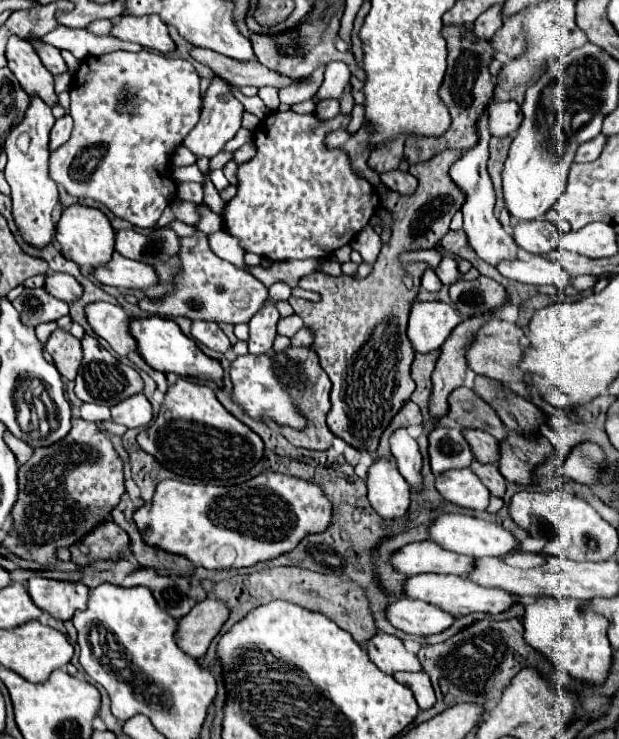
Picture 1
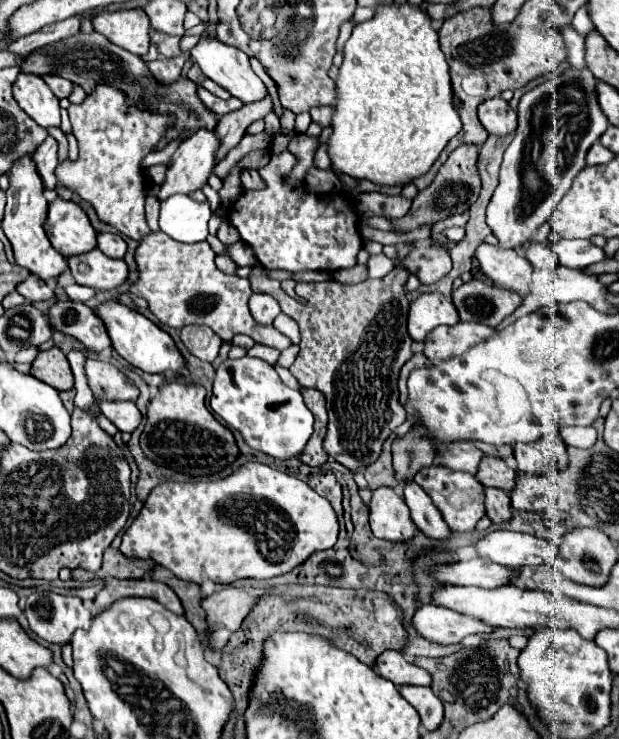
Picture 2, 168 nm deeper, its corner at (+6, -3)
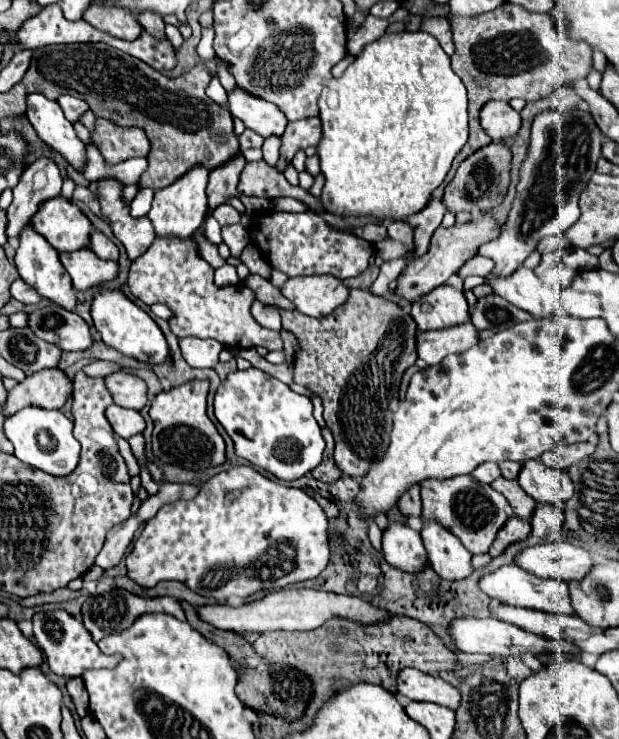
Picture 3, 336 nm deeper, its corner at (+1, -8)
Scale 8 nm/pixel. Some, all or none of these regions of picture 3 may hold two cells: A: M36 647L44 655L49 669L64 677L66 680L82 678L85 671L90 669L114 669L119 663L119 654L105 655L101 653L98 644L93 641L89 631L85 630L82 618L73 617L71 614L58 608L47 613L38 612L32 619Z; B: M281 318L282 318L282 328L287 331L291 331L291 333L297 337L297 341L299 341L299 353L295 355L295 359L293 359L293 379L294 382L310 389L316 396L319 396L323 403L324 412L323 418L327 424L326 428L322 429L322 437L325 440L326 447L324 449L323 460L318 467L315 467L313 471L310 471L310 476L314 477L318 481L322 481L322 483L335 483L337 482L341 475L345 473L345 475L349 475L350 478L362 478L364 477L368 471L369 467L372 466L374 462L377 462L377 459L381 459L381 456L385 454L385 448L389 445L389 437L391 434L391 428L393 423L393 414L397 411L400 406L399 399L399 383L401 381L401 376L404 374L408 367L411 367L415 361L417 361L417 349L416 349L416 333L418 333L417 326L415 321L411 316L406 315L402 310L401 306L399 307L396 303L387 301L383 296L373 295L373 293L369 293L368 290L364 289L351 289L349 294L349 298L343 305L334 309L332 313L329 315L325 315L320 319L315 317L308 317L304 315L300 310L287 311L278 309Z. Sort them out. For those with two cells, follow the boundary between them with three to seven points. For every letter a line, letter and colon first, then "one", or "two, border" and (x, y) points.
A: one
B: two, border (326, 428), (330, 430), (334, 443), (333, 460), (341, 474)

